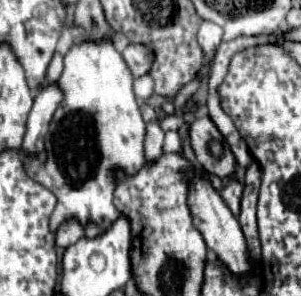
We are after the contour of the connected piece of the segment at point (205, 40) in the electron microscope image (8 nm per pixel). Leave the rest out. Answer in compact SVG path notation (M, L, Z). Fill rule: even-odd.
M203 22L201 28L199 28L197 38L199 38L199 46L201 46L201 50L205 52L205 60L203 60L203 66L205 66L205 64L211 62L211 58L213 58L217 46L221 44L223 30L221 30L217 24L213 24L213 22Z

